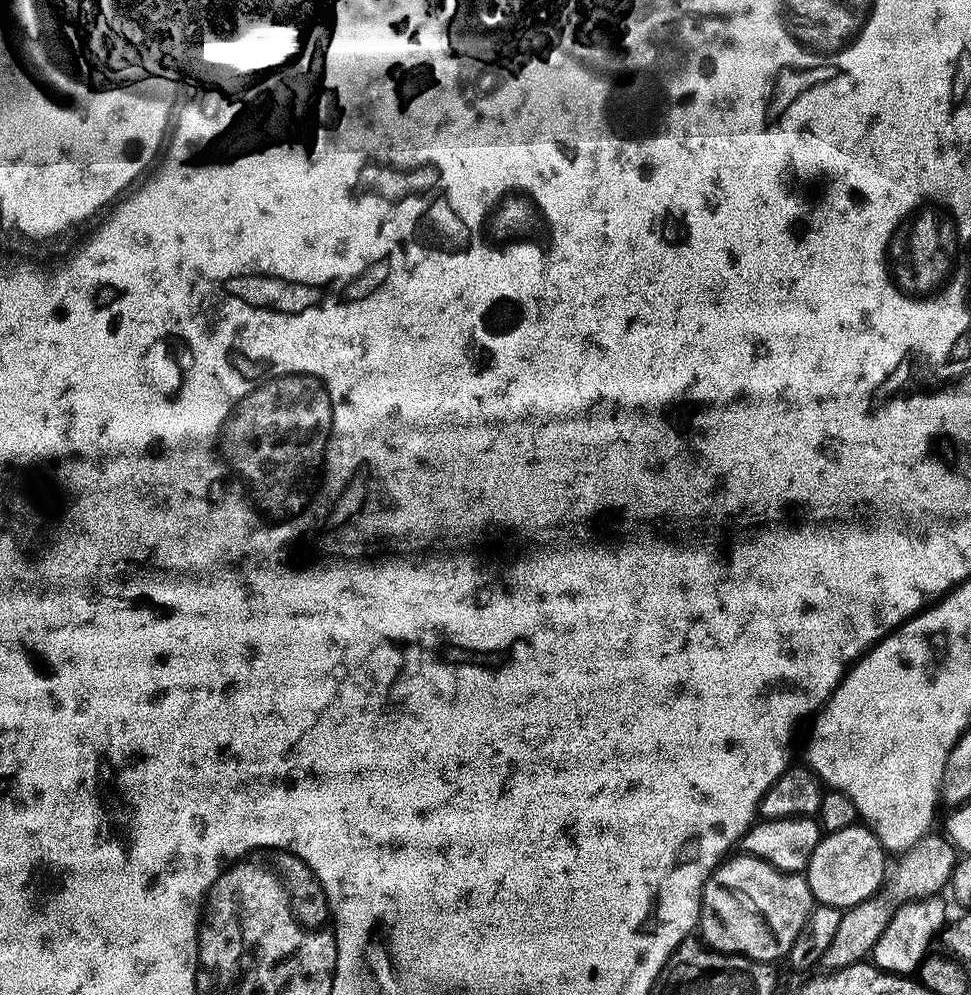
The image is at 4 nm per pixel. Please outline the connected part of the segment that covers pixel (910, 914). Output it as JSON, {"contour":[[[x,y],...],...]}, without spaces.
{"contour":[[[931,896],[925,900],[911,901],[896,909],[890,926],[886,926],[886,932],[878,938],[878,946],[870,957],[871,963],[891,976],[915,977],[933,951],[932,943],[941,939],[944,929],[950,923],[949,901],[945,900],[940,896]]]}

